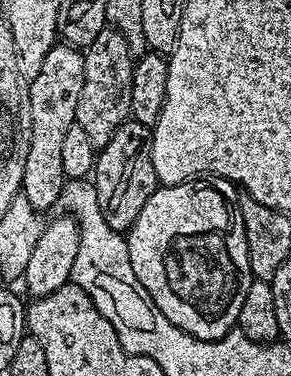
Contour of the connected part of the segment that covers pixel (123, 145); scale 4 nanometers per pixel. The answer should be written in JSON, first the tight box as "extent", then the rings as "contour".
{"extent":[91,118,159,232],"contour":[[[132,118],[119,125],[119,129],[115,129],[115,137],[111,137],[111,141],[107,141],[107,145],[97,152],[91,182],[97,190],[99,213],[103,213],[103,221],[107,221],[111,229],[128,232],[135,225],[135,217],[139,217],[143,205],[147,205],[147,197],[151,197],[159,186],[153,164],[151,128],[139,125],[139,121]]]}

